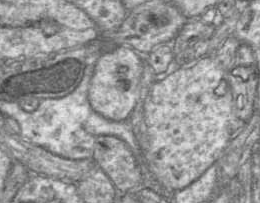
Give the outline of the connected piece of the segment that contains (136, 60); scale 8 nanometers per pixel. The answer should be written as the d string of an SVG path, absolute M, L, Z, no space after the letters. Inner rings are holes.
M115 46L110 52L103 52L95 63L88 90L88 100L92 109L109 120L127 120L138 99L138 85L145 59L146 55L140 55L126 46Z

